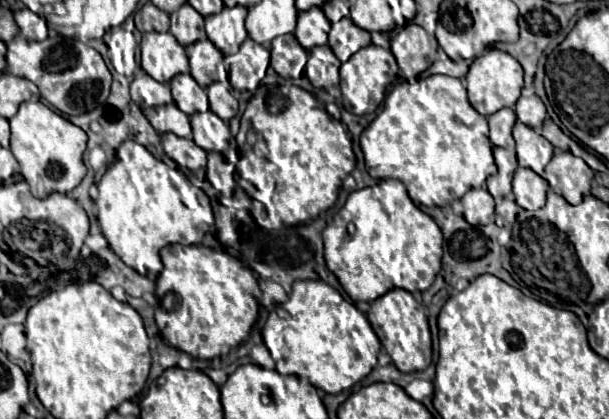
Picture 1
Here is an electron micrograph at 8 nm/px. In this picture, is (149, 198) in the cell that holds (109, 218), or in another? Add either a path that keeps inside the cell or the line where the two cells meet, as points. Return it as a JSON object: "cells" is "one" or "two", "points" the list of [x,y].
{"cells":"one","points":[[129,205]]}

